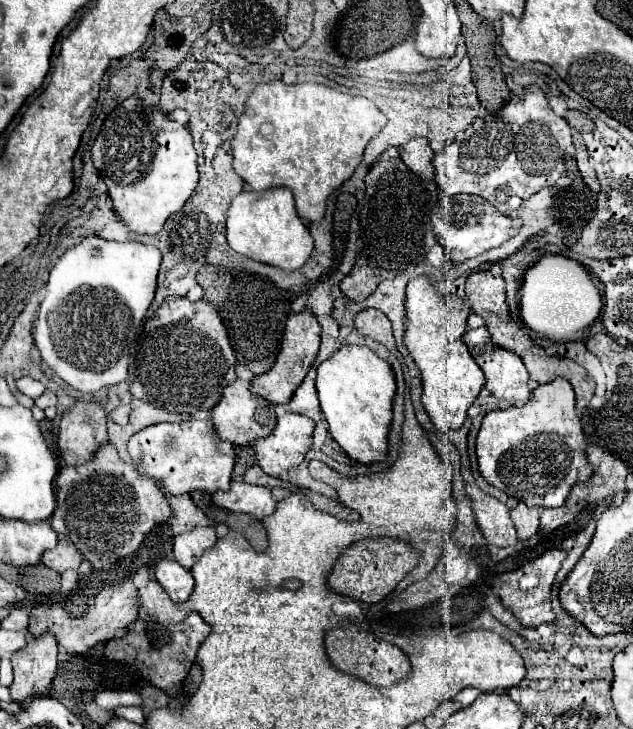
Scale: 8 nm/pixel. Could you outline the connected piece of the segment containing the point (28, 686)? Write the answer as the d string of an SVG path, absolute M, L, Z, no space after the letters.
M44 632L28 640L28 644L12 656L14 682L10 686L10 694L16 702L24 702L28 696L46 694L58 660L58 642L52 632Z

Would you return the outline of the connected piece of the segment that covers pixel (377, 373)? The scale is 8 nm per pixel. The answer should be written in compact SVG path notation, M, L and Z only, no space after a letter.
M342 346L316 368L316 390L322 414L332 438L342 450L362 462L382 462L388 452L388 428L392 422L392 398L396 380L390 364L368 346Z

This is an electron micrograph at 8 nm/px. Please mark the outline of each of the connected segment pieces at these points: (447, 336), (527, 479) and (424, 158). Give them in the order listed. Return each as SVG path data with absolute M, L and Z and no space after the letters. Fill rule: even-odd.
M428 274L410 280L406 286L408 328L404 334L404 344L422 374L422 406L442 432L458 430L464 424L466 410L478 398L478 392L484 386L484 374L462 342L468 314L470 306L462 298L448 300L438 296Z
M566 378L538 386L524 406L488 412L476 438L476 456L484 480L516 500L540 508L562 506L570 488L592 476L584 448L582 424L574 408L574 390Z
M418 136L418 138L408 140L400 148L400 158L418 176L422 176L426 180L432 180L434 178L434 166L432 166L434 152L432 152L432 148L430 148L430 144L428 144L426 138L420 138Z

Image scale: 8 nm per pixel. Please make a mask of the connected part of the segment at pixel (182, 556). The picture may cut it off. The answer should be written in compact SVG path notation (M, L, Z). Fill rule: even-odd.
M214 526L194 528L174 538L174 558L184 566L192 568L196 560L204 554L204 550L212 548L216 542Z

